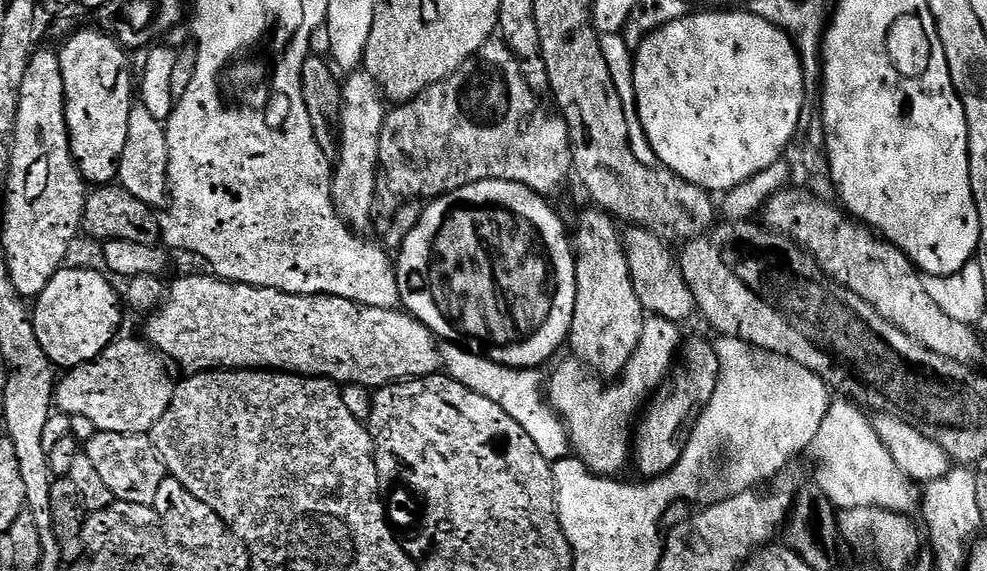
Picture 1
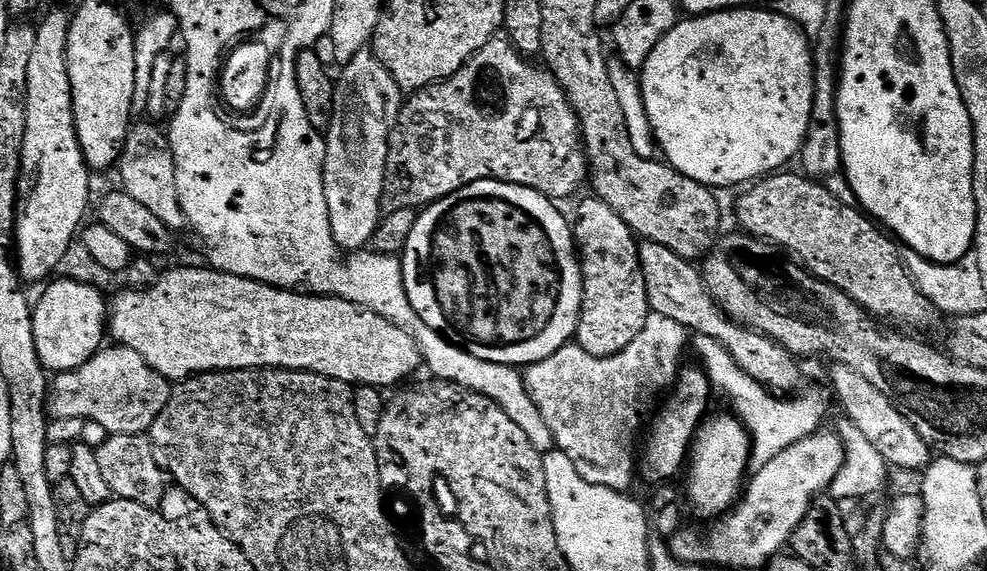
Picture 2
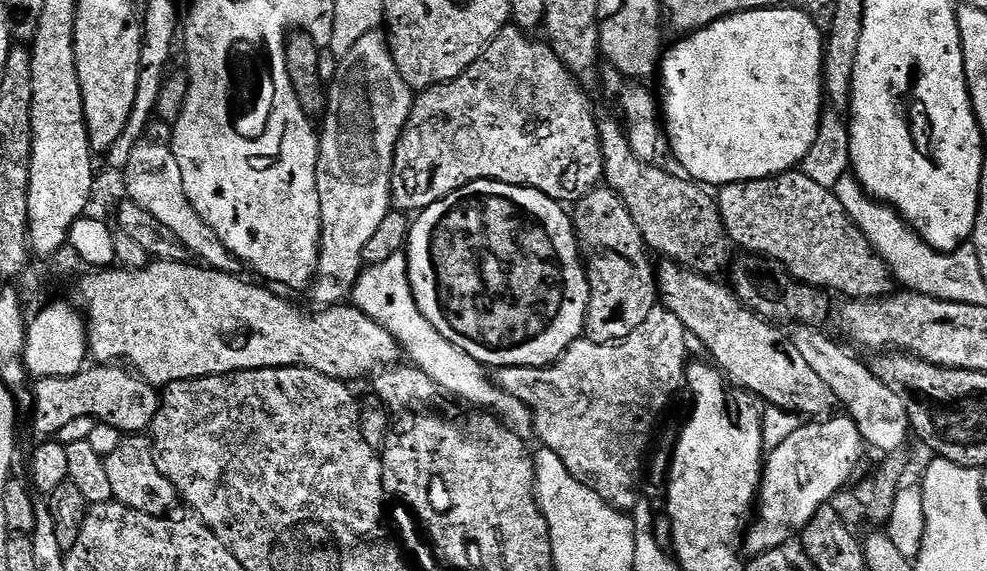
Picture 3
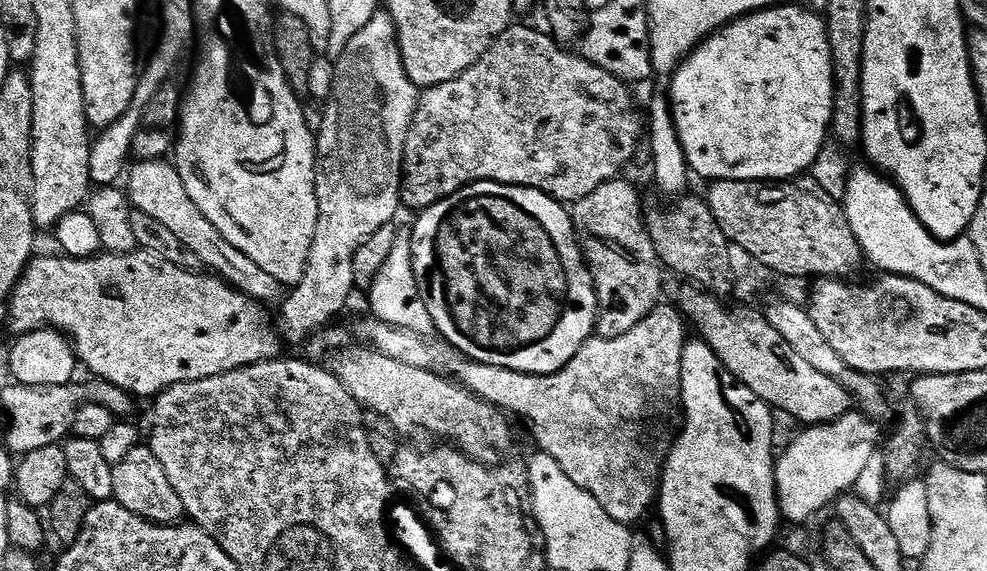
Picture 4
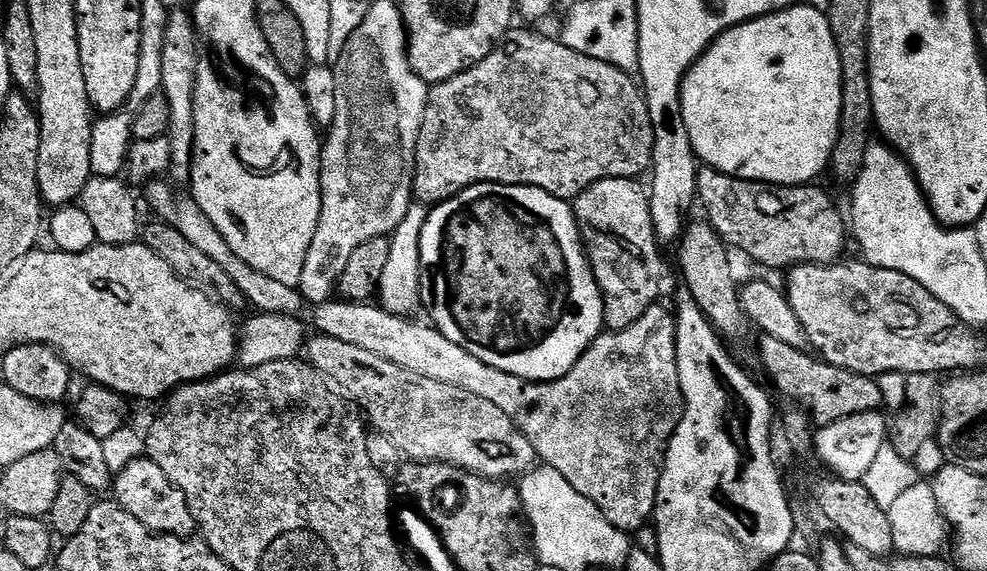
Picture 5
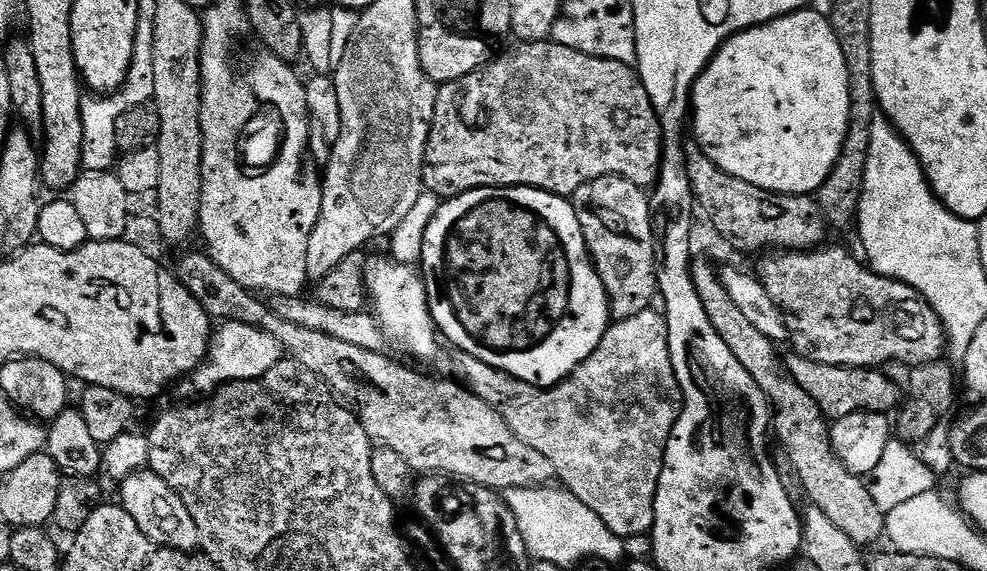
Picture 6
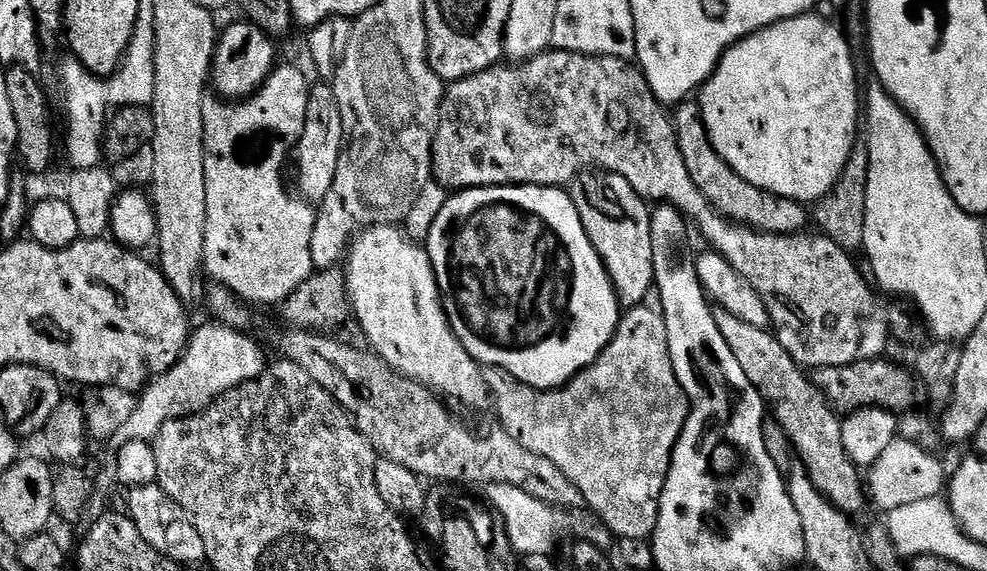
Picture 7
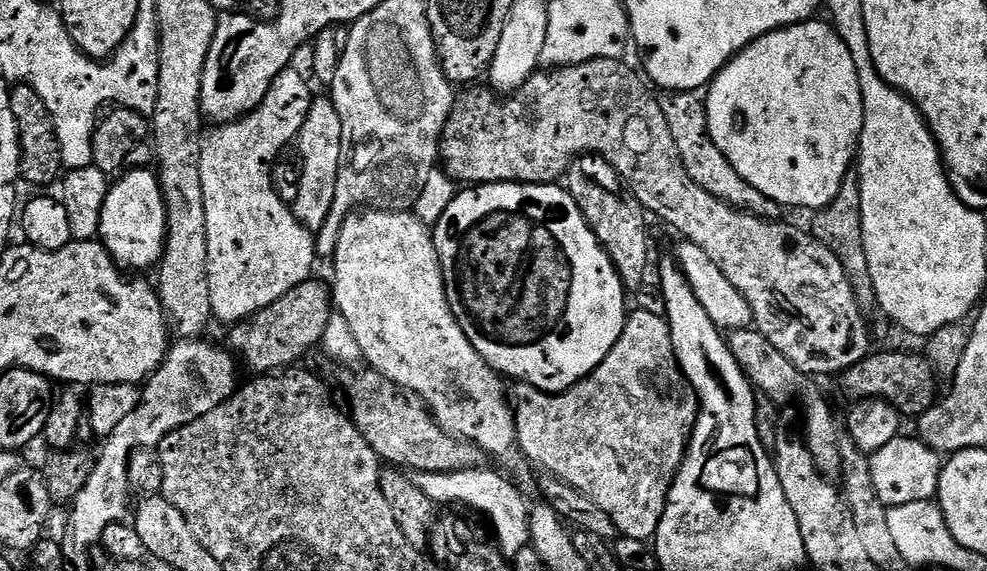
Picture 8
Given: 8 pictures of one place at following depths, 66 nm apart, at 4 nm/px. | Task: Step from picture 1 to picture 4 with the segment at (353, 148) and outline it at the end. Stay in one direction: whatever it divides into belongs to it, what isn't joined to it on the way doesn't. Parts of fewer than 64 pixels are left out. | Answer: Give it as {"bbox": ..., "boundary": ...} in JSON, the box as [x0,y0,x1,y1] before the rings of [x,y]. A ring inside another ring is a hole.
{"bbox":[280,10,418,344],"boundary":[[[386,10],[378,11],[374,14],[374,18],[370,18],[370,22],[366,22],[366,26],[362,26],[362,30],[358,30],[358,34],[354,34],[354,38],[350,38],[350,42],[346,42],[346,46],[342,50],[342,54],[335,57],[335,72],[333,74],[333,88],[331,99],[336,100],[336,120],[340,123],[340,129],[336,132],[336,144],[332,144],[332,132],[328,128],[324,128],[318,132],[316,142],[316,151],[318,153],[318,167],[316,169],[316,193],[318,194],[318,226],[314,230],[314,246],[310,250],[310,258],[306,270],[302,274],[300,281],[291,289],[292,297],[288,301],[283,301],[284,309],[280,312],[280,320],[284,323],[285,332],[282,336],[289,340],[292,344],[298,344],[306,339],[315,328],[323,329],[325,326],[331,325],[332,320],[344,307],[348,304],[352,292],[356,288],[354,282],[354,254],[358,250],[358,246],[366,238],[370,238],[370,234],[374,234],[374,230],[382,230],[382,226],[393,223],[397,218],[396,211],[401,211],[402,201],[400,199],[400,178],[404,171],[404,147],[406,146],[406,138],[408,131],[412,125],[412,119],[416,113],[416,102],[418,99],[418,89],[416,85],[410,82],[410,78],[406,74],[406,70],[402,66],[402,58],[400,57],[400,47],[396,41],[396,27],[392,21],[392,16]]]}

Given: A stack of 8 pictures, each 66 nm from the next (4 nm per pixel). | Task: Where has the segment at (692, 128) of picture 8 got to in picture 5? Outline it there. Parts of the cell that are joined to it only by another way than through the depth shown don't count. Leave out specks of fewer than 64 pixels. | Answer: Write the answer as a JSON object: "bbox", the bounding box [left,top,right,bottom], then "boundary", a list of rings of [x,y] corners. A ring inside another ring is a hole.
{"bbox":[696,166,846,270],"boundary":[[[704,166],[697,171],[696,174],[696,194],[698,197],[699,207],[704,207],[704,212],[708,215],[707,223],[712,229],[718,233],[720,239],[725,245],[737,248],[740,252],[745,252],[752,260],[757,260],[760,264],[765,264],[768,268],[784,268],[783,270],[791,270],[797,264],[834,264],[841,259],[840,256],[844,252],[844,232],[846,236],[846,220],[840,217],[840,212],[834,205],[828,201],[828,196],[822,189],[817,186],[809,186],[806,184],[761,184],[758,180],[739,180],[737,176],[727,176],[718,170]]]}

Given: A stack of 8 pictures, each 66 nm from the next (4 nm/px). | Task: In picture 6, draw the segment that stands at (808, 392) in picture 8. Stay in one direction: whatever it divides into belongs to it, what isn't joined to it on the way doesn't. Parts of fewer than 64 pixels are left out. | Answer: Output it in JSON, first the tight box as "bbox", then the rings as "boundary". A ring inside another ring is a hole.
{"bbox":[692,259,886,546],"boundary":[[[697,259],[692,265],[692,277],[694,286],[698,290],[698,298],[702,298],[702,306],[706,310],[706,318],[718,330],[718,338],[730,346],[730,354],[742,362],[742,367],[754,382],[758,382],[758,390],[768,403],[770,413],[770,428],[776,432],[776,440],[784,447],[804,492],[808,495],[807,503],[811,507],[822,510],[838,530],[846,533],[855,544],[867,546],[876,539],[883,537],[886,532],[886,513],[878,510],[874,498],[870,498],[870,490],[867,483],[861,477],[855,476],[850,469],[834,454],[832,449],[832,433],[830,424],[820,414],[820,407],[794,382],[794,378],[788,373],[785,357],[780,357],[777,341],[766,338],[762,330],[758,330],[750,323],[742,310],[726,294],[724,284],[720,281],[717,265],[707,264],[706,261]]]}

